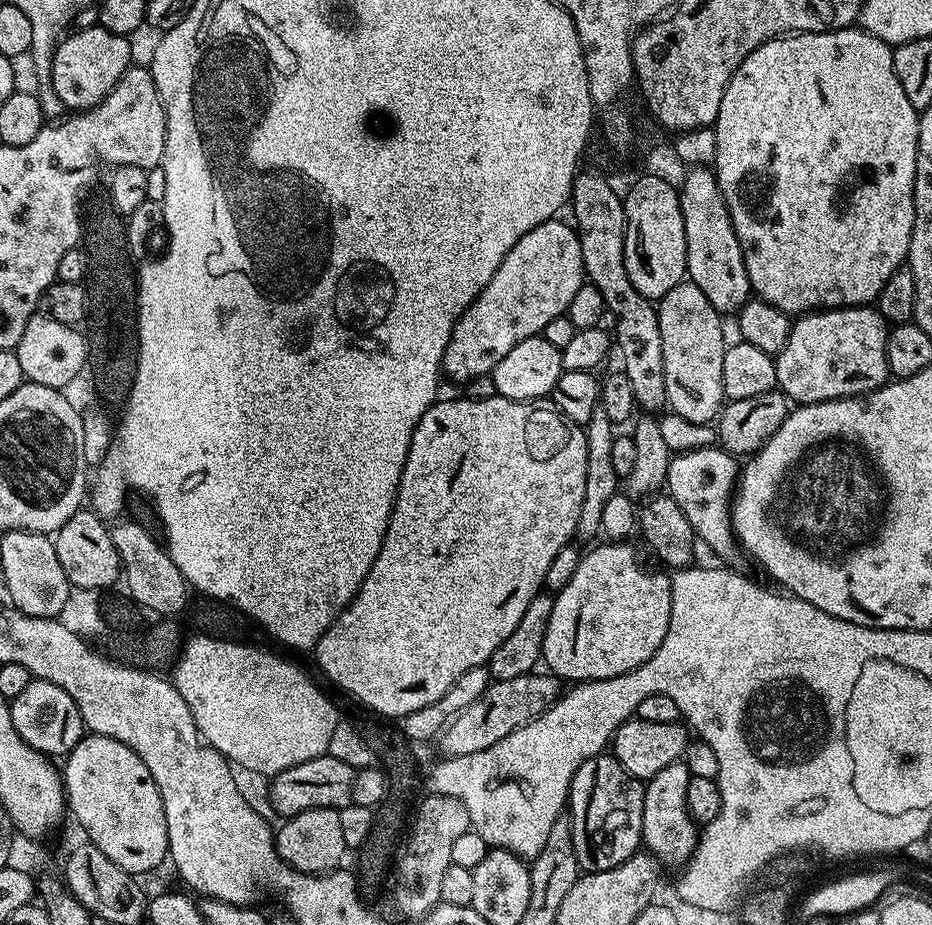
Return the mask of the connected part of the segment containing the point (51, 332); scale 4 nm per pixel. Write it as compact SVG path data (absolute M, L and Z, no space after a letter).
M37 314L26 322L26 330L22 330L22 338L14 351L18 354L25 381L64 390L80 371L85 371L88 342L79 327L57 322L47 314Z

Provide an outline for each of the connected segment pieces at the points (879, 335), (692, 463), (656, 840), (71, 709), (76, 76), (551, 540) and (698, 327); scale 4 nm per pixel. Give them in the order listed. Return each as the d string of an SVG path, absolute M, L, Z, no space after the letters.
M872 306L826 308L793 319L786 346L774 357L776 388L797 405L864 396L887 384L886 342L890 325Z
M719 446L675 453L668 467L667 495L671 496L674 502L678 502L682 514L686 514L686 522L690 522L699 543L703 547L705 544L714 555L725 556L728 560L734 559L736 552L738 556L730 515L730 501L737 483L737 457Z
M683 759L675 760L670 766L662 766L658 774L644 784L644 805L642 806L642 844L665 869L687 864L696 849L698 825L688 813L686 788L691 774Z
M33 678L30 686L22 690L22 694L10 701L10 707L14 730L18 730L22 742L49 758L67 757L74 745L86 735L74 698L70 698L70 694L62 690L62 686L54 686L54 682Z
M99 26L77 27L61 39L60 43L56 45L56 53L52 59L52 85L54 86L54 94L58 94L65 109L87 110L96 104L101 104L106 99L110 90L114 90L118 78L122 78L124 71L133 63L132 48L128 43L130 43L129 37L110 34L110 30Z
M498 395L485 400L459 399L441 399L431 404L416 423L378 558L374 558L374 566L370 566L370 574L366 574L356 596L322 634L314 649L321 670L338 687L357 696L365 704L365 709L378 712L385 718L403 718L414 710L422 710L422 706L430 706L430 702L438 702L438 698L442 698L442 694L446 694L446 690L450 690L450 686L454 686L454 682L458 682L466 670L479 664L487 665L494 650L498 650L498 646L502 646L502 642L514 634L514 626L518 626L522 614L526 614L526 606L530 606L535 596L541 595L546 570L550 570L550 562L554 562L558 550L573 543L576 536L578 513L582 510L582 493L586 490L584 428L567 420L548 402L508 400Z
M681 282L674 286L658 301L658 326L662 330L662 370L666 370L667 407L687 418L689 422L712 424L719 417L720 409L726 403L724 387L722 386L722 358L726 347L724 340L724 324L721 313L710 306L706 294L698 290L691 282Z

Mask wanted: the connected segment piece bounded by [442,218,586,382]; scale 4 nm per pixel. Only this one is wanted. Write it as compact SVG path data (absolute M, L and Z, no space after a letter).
M553 218L534 226L530 234L522 234L518 242L502 258L502 266L494 270L494 278L490 278L487 286L478 294L476 301L458 318L452 331L450 342L446 346L442 372L457 382L470 378L478 378L492 373L494 366L518 346L518 342L526 342L526 338L539 336L543 333L546 322L565 315L574 299L574 294L586 283L584 262L582 260L582 246L580 236L571 223L563 224L560 218Z

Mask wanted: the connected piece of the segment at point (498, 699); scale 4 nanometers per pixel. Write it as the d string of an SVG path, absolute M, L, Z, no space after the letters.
M529 674L522 678L493 680L488 689L471 706L466 706L462 714L455 716L438 737L438 745L445 757L478 754L478 750L490 750L494 742L502 742L506 734L526 726L538 718L562 694L562 684L551 674Z

